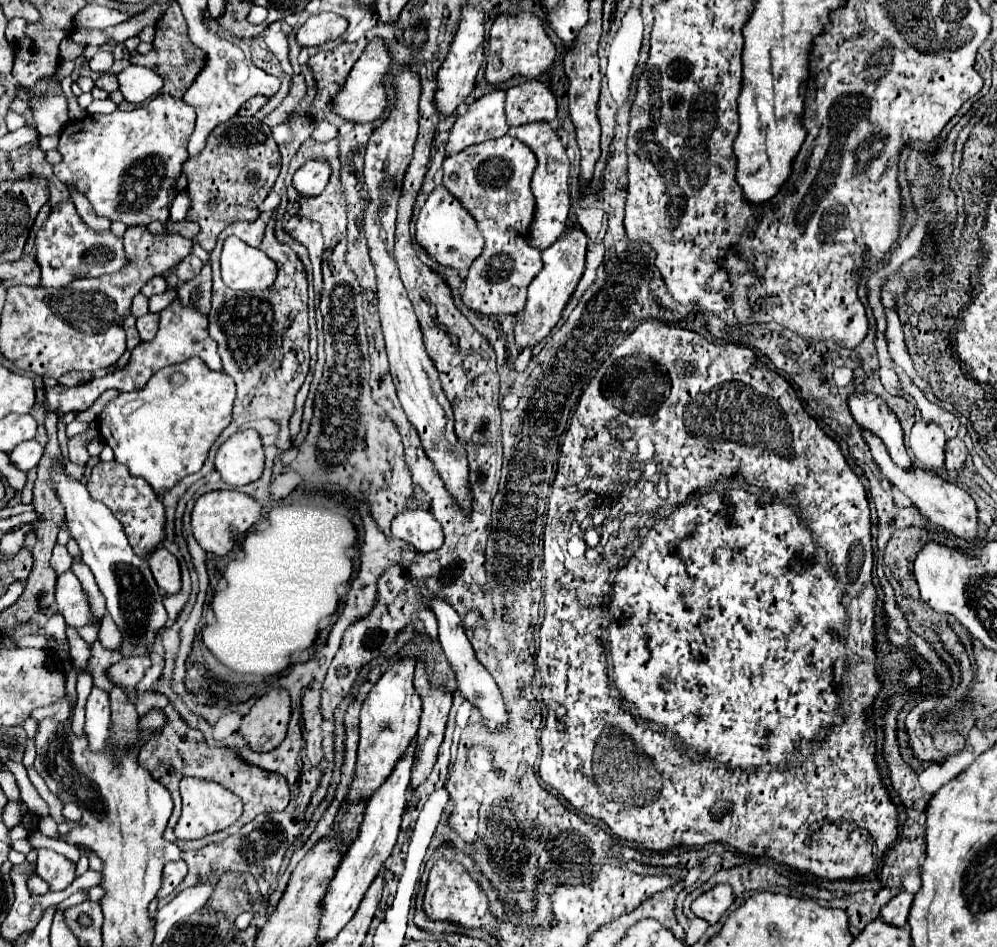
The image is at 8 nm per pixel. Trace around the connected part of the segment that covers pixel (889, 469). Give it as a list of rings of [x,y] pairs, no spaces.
[[[861,430],[861,436],[863,436],[865,444],[869,446],[869,450],[871,450],[871,454],[873,454],[877,466],[881,468],[881,472],[889,478],[889,482],[891,482],[897,490],[901,490],[901,492],[917,506],[917,510],[919,510],[925,518],[929,518],[933,524],[943,526],[947,532],[951,532],[951,534],[955,534],[955,536],[959,536],[959,538],[963,538],[963,540],[967,540],[967,542],[975,540],[975,536],[977,536],[977,524],[979,524],[979,522],[977,522],[977,506],[975,506],[975,500],[973,500],[963,488],[959,488],[957,484],[951,484],[951,482],[943,480],[943,478],[937,476],[935,472],[927,472],[927,470],[919,468],[917,464],[911,464],[909,470],[907,470],[907,468],[899,468],[899,466],[891,460],[887,448],[883,446],[883,442],[881,442],[875,434],[871,434],[871,432],[867,432],[867,430]]]

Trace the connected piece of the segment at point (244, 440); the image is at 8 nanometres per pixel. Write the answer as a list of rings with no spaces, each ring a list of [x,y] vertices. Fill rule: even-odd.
[[[241,430],[223,442],[215,454],[215,470],[233,488],[255,482],[263,474],[263,444],[255,430]]]

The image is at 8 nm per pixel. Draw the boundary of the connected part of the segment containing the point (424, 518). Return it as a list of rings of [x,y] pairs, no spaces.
[[[407,510],[397,514],[391,522],[391,534],[415,546],[417,552],[433,552],[443,544],[441,524],[429,510]]]

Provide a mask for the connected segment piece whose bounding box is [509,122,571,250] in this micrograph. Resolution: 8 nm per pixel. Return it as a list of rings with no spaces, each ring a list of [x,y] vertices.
[[[547,122],[511,126],[509,136],[527,144],[539,160],[535,174],[531,178],[531,188],[533,188],[531,192],[535,196],[535,220],[531,222],[531,232],[527,232],[527,236],[531,236],[531,244],[535,244],[535,248],[543,250],[543,248],[551,246],[565,230],[565,222],[567,222],[567,214],[569,214],[569,166],[571,164],[565,154],[565,148],[559,142],[557,132],[551,130],[551,126]]]

